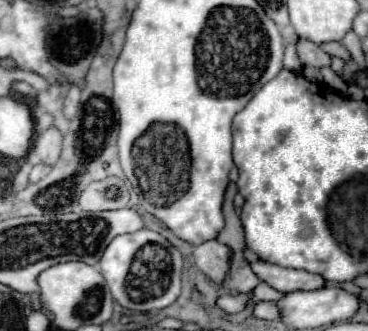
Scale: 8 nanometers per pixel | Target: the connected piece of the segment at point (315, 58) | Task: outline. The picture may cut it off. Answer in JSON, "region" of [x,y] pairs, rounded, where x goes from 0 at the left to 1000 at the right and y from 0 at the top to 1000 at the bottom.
{"region":[[[818,118],[807,130],[807,160],[813,160],[813,178],[823,196],[845,196],[845,202],[899,196],[899,166],[889,166],[867,136],[856,136],[834,118]]]}

